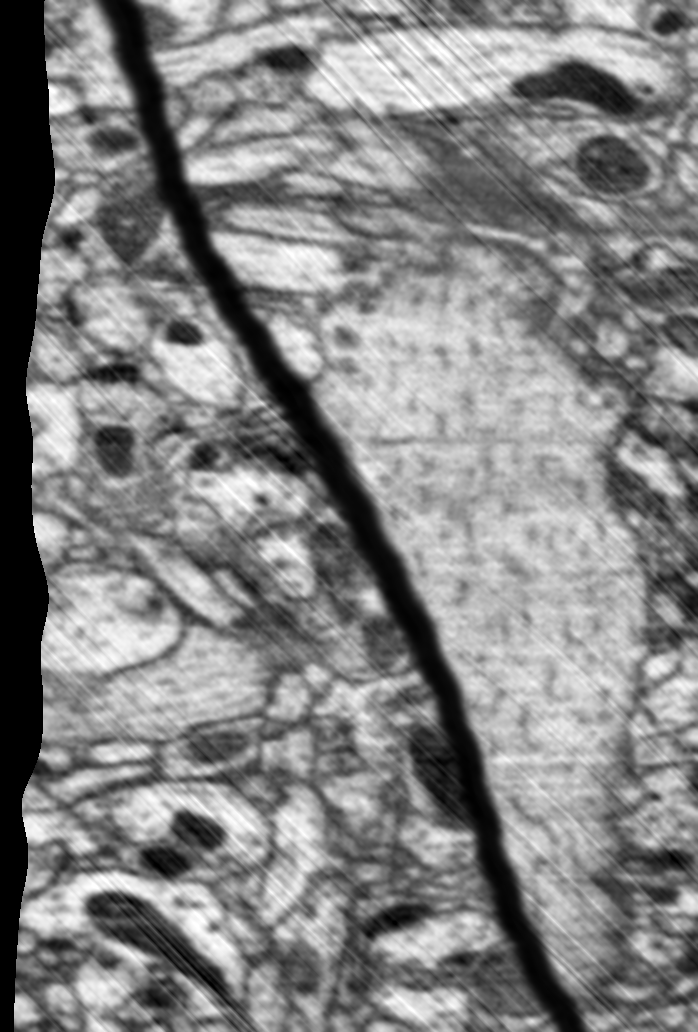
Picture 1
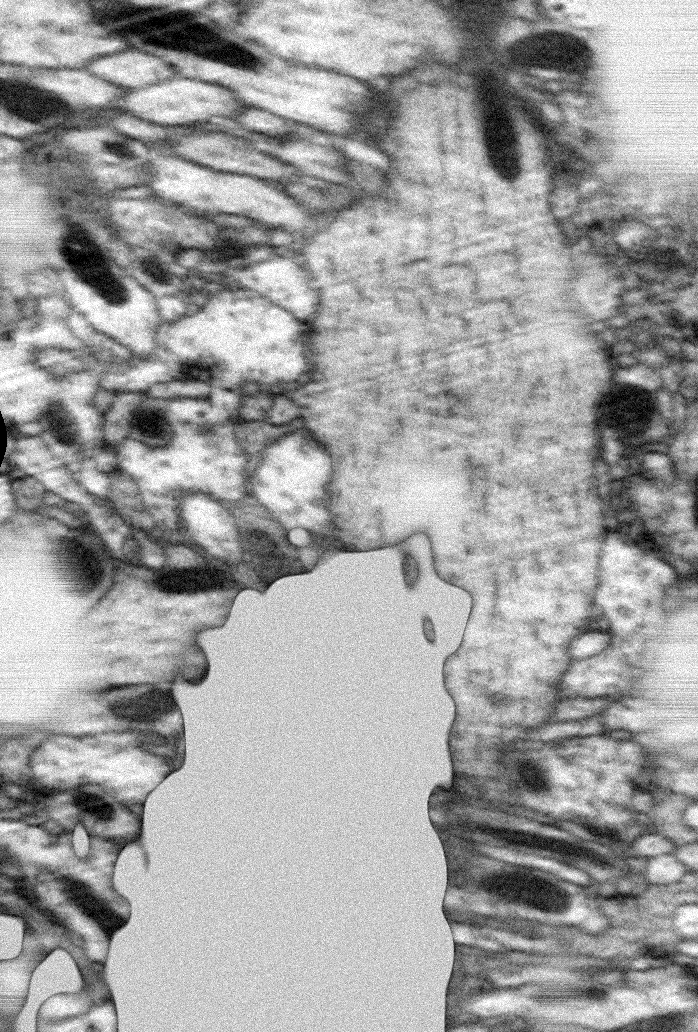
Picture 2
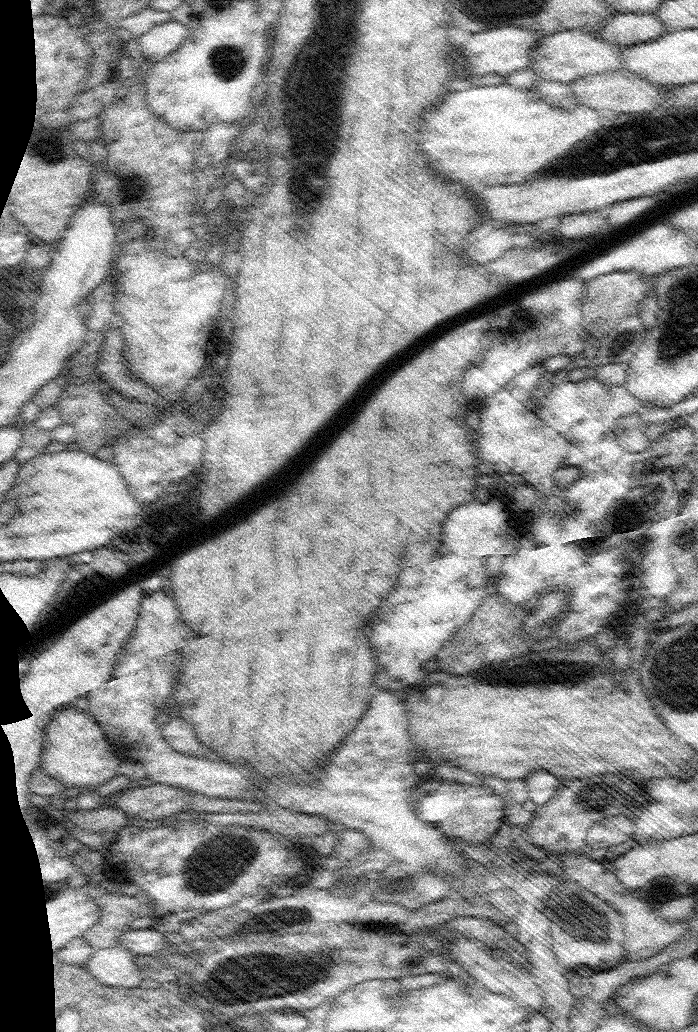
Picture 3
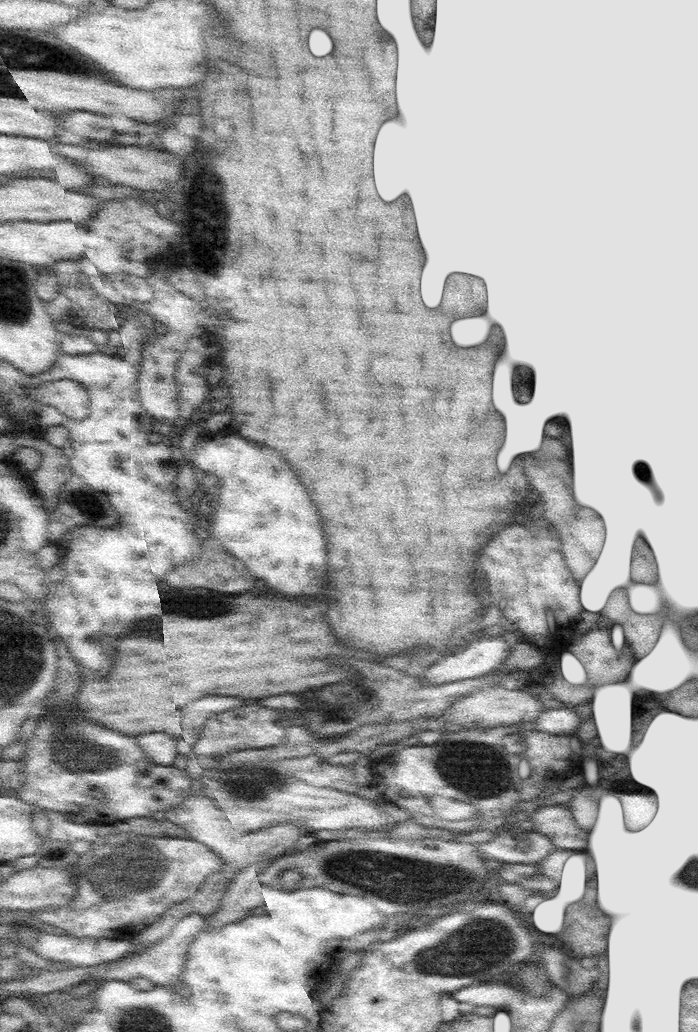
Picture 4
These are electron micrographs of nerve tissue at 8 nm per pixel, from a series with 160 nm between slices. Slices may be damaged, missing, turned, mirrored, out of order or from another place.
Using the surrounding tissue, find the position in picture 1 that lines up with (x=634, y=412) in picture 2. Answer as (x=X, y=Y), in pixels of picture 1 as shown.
(x=670, y=435)

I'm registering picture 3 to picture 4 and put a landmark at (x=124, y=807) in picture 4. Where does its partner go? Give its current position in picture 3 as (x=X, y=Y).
(x=586, y=846)

